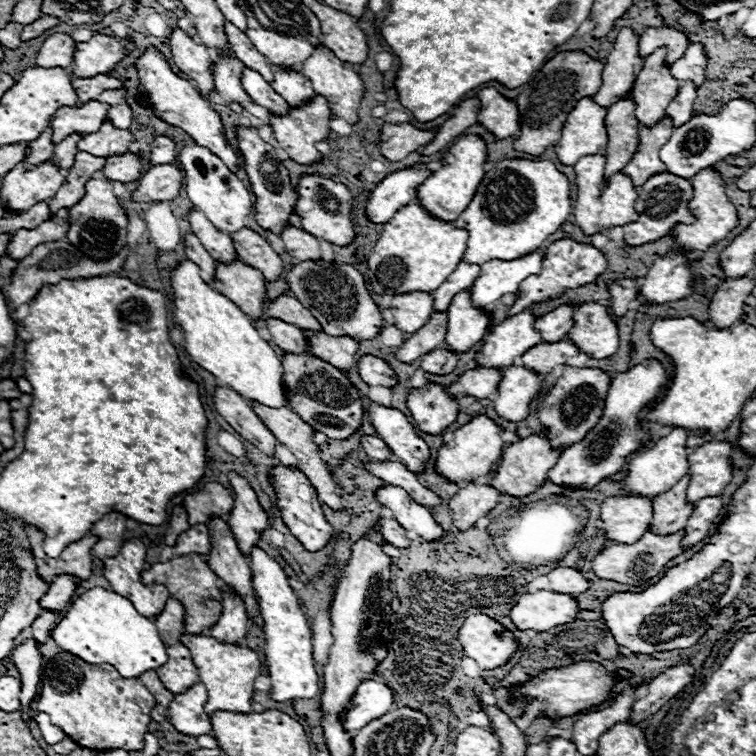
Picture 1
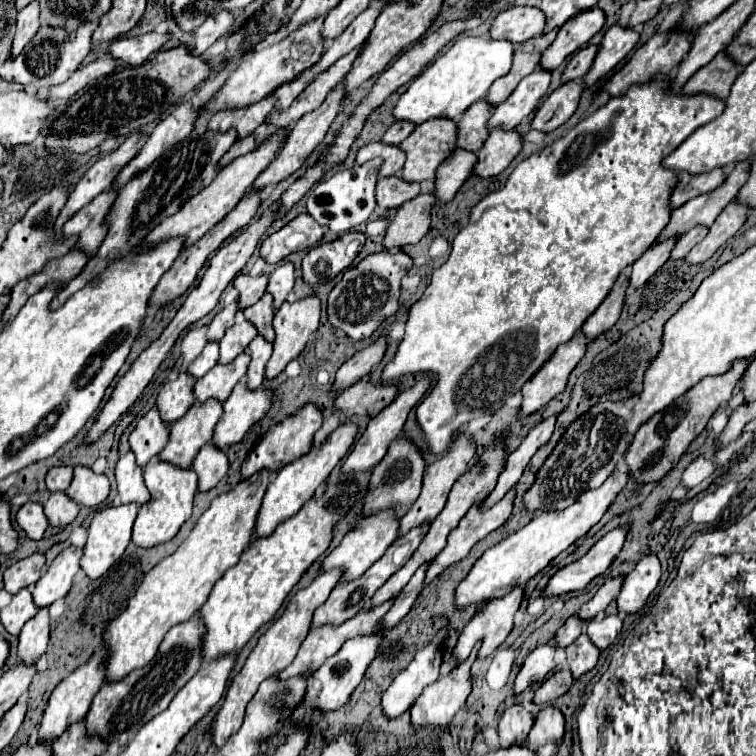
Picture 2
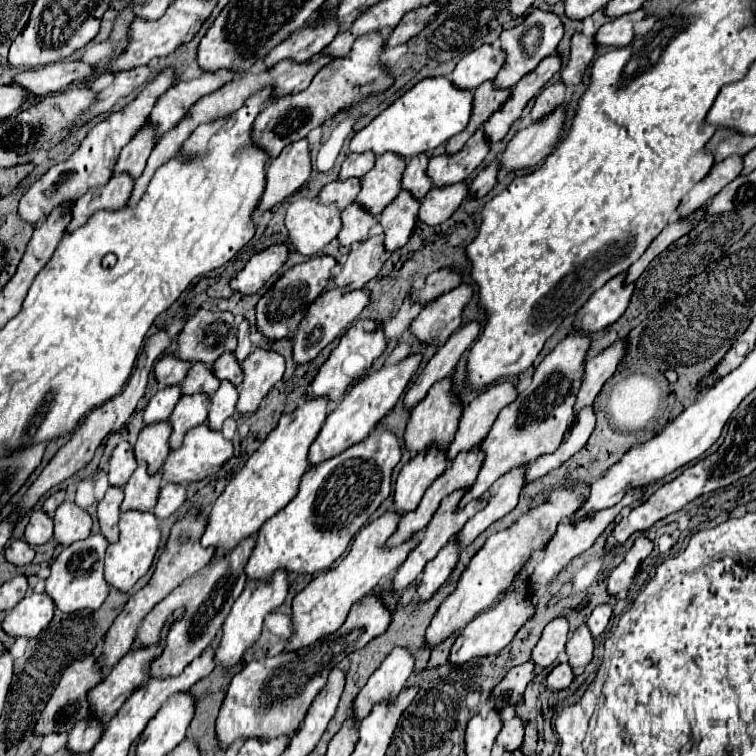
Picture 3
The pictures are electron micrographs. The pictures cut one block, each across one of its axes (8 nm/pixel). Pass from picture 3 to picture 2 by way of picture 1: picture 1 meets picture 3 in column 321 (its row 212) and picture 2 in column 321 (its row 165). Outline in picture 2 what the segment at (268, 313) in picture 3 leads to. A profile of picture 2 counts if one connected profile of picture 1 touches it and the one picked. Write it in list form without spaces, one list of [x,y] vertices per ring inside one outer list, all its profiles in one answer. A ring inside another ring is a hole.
[[[346,232],[344,236],[312,248],[302,262],[302,276],[308,284],[324,284],[348,268],[366,242],[364,232]]]

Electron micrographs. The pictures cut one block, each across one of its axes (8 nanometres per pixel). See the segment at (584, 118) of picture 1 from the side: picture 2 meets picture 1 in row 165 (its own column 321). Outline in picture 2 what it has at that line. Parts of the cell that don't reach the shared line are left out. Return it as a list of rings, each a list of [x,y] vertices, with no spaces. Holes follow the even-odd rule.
[[[392,510],[382,512],[382,514],[376,514],[374,518],[368,516],[354,530],[350,530],[342,538],[342,542],[324,558],[324,562],[320,566],[320,574],[338,568],[338,570],[342,570],[342,578],[340,578],[342,582],[350,582],[350,580],[360,578],[388,550],[388,546],[396,540],[396,534],[398,534],[398,520],[392,514]]]

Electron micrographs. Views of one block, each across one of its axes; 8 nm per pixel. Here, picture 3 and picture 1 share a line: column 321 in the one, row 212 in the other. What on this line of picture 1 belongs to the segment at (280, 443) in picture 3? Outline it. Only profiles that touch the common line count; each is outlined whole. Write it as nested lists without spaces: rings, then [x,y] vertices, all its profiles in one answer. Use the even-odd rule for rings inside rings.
[[[418,202],[400,208],[392,220],[384,224],[380,240],[368,256],[370,292],[376,294],[406,294],[414,290],[434,292],[462,262],[468,232],[454,228],[452,222],[430,216]]]

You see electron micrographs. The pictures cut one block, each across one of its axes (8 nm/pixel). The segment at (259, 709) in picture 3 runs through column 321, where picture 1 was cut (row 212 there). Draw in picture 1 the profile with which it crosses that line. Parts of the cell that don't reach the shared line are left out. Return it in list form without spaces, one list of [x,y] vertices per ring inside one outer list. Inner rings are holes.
[[[660,172],[658,176],[650,176],[646,180],[646,184],[640,186],[640,194],[636,200],[636,210],[640,214],[640,218],[636,222],[630,222],[624,226],[624,240],[630,246],[642,246],[642,244],[650,244],[656,242],[664,236],[670,236],[672,228],[676,224],[692,224],[694,216],[688,210],[688,202],[690,196],[694,194],[692,190],[692,182],[680,176],[674,176],[670,172]]]

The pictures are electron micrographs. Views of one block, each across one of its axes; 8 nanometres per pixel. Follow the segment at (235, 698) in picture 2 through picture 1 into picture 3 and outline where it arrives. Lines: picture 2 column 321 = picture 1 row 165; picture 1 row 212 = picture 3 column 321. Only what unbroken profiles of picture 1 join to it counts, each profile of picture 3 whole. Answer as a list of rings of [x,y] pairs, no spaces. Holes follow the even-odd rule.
[[[388,510],[382,516],[378,516],[376,520],[372,520],[368,526],[364,526],[356,534],[354,544],[348,550],[348,554],[332,570],[328,570],[324,574],[318,574],[294,598],[294,602],[292,602],[294,636],[290,640],[288,650],[298,650],[300,646],[310,646],[312,642],[324,638],[326,634],[336,632],[344,624],[352,604],[358,602],[368,592],[372,592],[382,578],[390,576],[394,570],[398,570],[402,566],[408,552],[412,548],[416,548],[416,544],[420,542],[420,536],[412,534],[406,542],[402,542],[398,546],[386,546],[386,540],[396,532],[398,522],[400,522],[400,514],[394,512],[394,510]]]

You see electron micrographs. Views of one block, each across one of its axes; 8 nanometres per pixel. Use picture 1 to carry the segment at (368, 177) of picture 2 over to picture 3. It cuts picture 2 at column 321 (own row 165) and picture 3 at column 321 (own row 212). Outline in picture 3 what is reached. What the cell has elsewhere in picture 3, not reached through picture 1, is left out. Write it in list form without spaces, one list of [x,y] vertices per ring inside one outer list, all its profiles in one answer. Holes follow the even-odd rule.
[[[298,198],[286,212],[290,246],[302,256],[314,256],[340,232],[340,212],[316,200]]]

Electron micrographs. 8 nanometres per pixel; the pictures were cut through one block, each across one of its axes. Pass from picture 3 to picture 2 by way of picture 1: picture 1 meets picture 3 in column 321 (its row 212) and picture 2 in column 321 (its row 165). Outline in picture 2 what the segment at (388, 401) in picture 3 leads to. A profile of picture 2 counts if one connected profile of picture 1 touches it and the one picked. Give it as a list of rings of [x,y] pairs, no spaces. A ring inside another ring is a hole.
[[[354,424],[338,426],[318,448],[312,448],[306,456],[294,460],[290,466],[284,466],[272,478],[272,482],[270,482],[266,494],[264,494],[258,518],[256,518],[254,538],[266,538],[266,536],[270,536],[276,530],[278,522],[284,522],[284,520],[288,520],[288,518],[292,518],[294,514],[300,512],[300,508],[304,506],[304,502],[308,502],[314,496],[316,488],[320,484],[324,484],[324,480],[328,478],[328,474],[332,472],[332,468],[344,458],[344,454],[348,452],[348,448],[354,442],[354,436],[356,436],[356,426]]]

